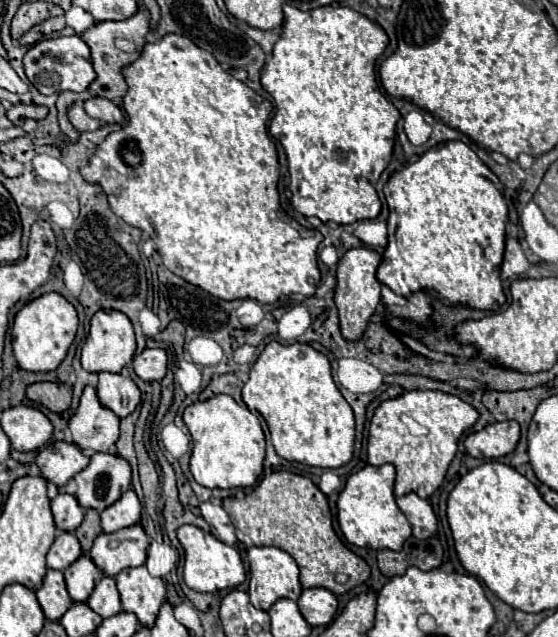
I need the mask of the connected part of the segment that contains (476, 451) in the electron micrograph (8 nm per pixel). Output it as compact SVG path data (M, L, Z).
M506 420L506 422L488 424L484 430L468 434L464 446L470 456L480 460L492 460L510 454L516 448L518 438L520 438L518 422Z

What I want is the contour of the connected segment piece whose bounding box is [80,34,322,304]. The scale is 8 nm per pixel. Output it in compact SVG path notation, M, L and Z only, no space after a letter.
M168 34L168 36L164 36L164 38L160 40L160 44L146 44L144 50L142 50L142 56L140 56L134 64L130 64L130 66L124 68L124 76L126 76L126 84L128 84L128 92L126 92L126 96L124 96L124 110L126 110L126 114L128 114L128 124L126 124L122 130L112 132L102 144L98 144L98 150L96 150L94 156L90 158L90 164L84 166L84 168L80 170L82 178L84 178L86 182L90 182L90 184L98 184L98 186L106 192L108 204L110 204L110 208L112 208L112 212L114 212L116 216L120 216L122 220L126 220L130 226L144 230L144 232L156 242L158 254L162 256L162 264L164 264L172 274L176 274L176 276L184 278L186 282L190 282L190 284L198 286L198 288L206 290L208 294L212 294L212 296L216 296L216 298L220 298L220 300L254 298L254 300L258 300L258 302L262 302L262 304L274 304L280 296L290 296L290 294L302 294L302 296L306 296L306 298L308 298L308 296L314 296L314 292L316 292L318 284L320 284L320 270L318 270L318 260L316 260L316 248L318 248L318 244L322 242L322 234L316 232L316 230L308 230L308 234L306 234L306 228L300 226L296 220L292 220L292 218L282 210L282 206L280 206L280 194L278 194L278 178L280 178L280 172L278 172L278 176L276 176L276 170L280 170L280 166L278 166L278 154L276 154L276 144L272 142L272 138L270 138L270 134L268 134L268 130L266 130L266 120L270 118L272 104L270 104L266 98L258 96L258 94L256 94L252 88L248 88L244 82L240 82L240 80L236 80L234 76L230 76L228 72L224 72L222 66L216 62L216 58L214 58L210 52L198 48L190 38L178 36L178 34Z

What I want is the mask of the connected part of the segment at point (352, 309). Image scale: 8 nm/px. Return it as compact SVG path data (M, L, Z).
M360 246L360 248L350 248L342 260L338 262L338 286L334 292L334 302L338 306L338 314L340 314L340 328L344 338L350 340L358 340L370 320L370 316L376 312L376 306L380 304L380 290L382 284L376 278L376 268L382 262L380 252Z

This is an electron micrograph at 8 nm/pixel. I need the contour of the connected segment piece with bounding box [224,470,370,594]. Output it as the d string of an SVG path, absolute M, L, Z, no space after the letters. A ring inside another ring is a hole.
M272 472L264 476L260 484L248 492L242 500L226 498L224 510L230 516L239 542L247 548L253 546L276 546L286 550L296 564L300 566L300 584L302 588L326 588L334 594L344 594L354 586L362 584L370 576L368 564L356 556L346 544L336 536L332 526L332 514L328 508L326 496L318 486L306 478L292 472ZM344 572L350 576L348 586L338 586L334 574Z

